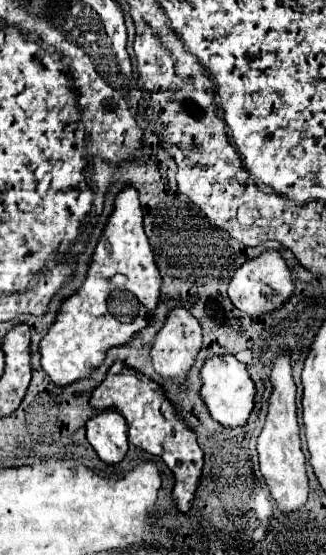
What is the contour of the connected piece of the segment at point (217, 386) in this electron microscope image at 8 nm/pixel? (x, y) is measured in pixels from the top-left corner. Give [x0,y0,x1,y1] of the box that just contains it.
[201,355,255,427]

